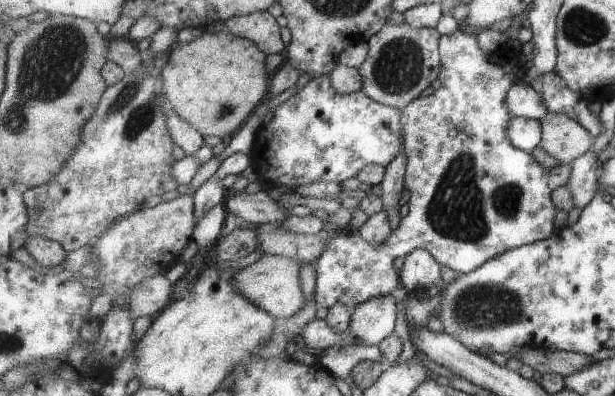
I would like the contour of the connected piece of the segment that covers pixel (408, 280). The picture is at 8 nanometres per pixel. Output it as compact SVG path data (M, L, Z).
M425 249L408 254L400 272L401 291L416 299L429 300L442 294L447 286L442 278L442 264Z

